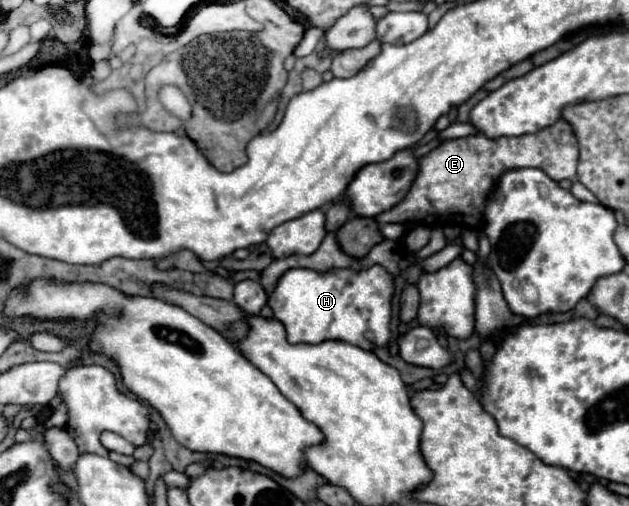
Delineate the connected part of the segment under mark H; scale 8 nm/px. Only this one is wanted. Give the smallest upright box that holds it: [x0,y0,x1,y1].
[269,266,393,350]

